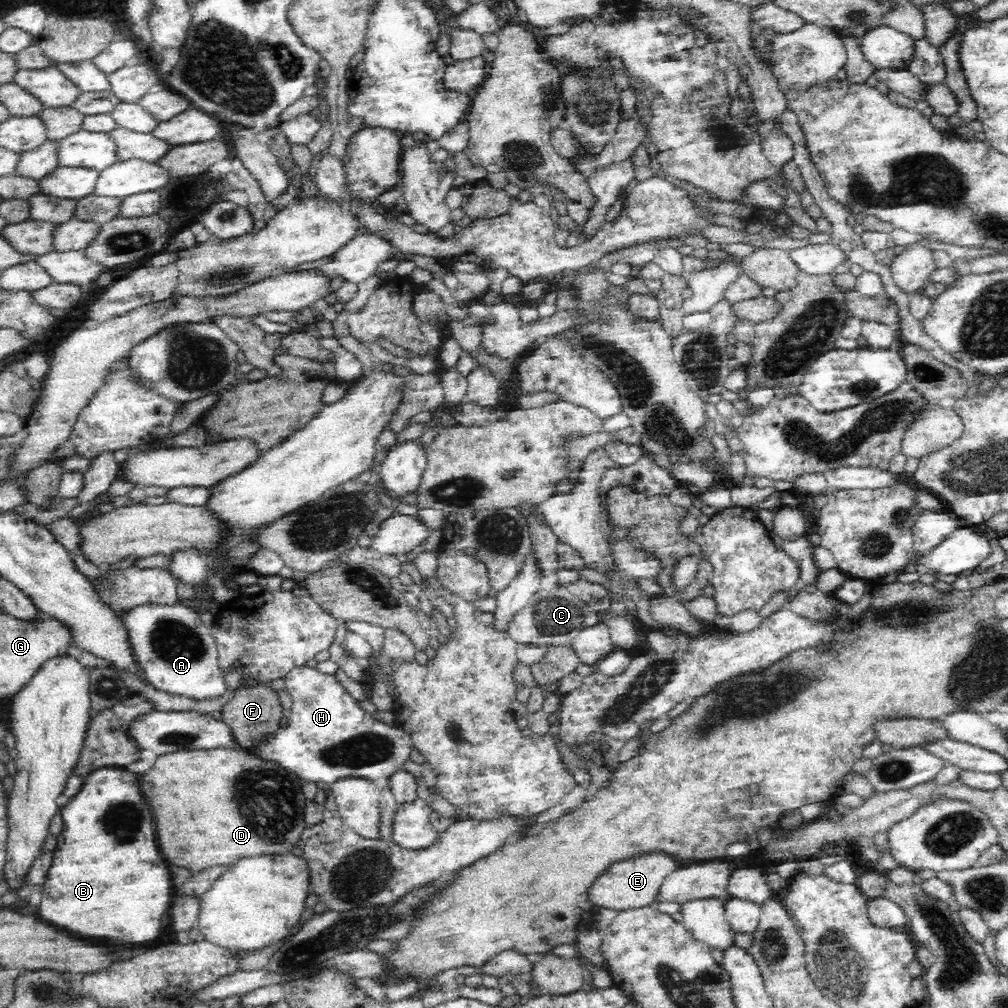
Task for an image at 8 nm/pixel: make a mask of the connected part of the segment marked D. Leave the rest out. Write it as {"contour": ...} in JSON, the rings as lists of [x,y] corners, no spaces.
{"contour":[[[210,748],[208,750],[178,750],[178,752],[168,752],[156,757],[152,768],[139,774],[139,783],[144,796],[148,798],[154,818],[156,818],[156,834],[158,834],[158,844],[162,854],[176,866],[186,866],[190,870],[200,870],[212,864],[228,864],[230,860],[236,858],[246,858],[246,856],[260,856],[260,854],[274,854],[280,848],[289,849],[306,828],[305,821],[305,798],[302,792],[304,781],[291,770],[280,766],[277,762],[262,760],[246,751],[234,751],[226,748]]]}

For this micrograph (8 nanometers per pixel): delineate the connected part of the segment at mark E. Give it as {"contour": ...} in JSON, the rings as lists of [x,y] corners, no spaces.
{"contour":[[[654,852],[644,856],[634,856],[624,862],[616,862],[594,881],[590,887],[588,897],[597,908],[611,908],[617,911],[657,906],[660,896],[660,886],[665,882],[666,876],[670,876],[674,870],[678,870],[678,862],[672,855]]]}

